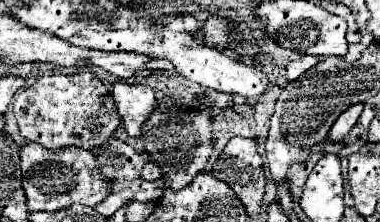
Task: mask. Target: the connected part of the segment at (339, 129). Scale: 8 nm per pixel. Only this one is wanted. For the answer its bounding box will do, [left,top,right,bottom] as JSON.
[327,104,363,142]

